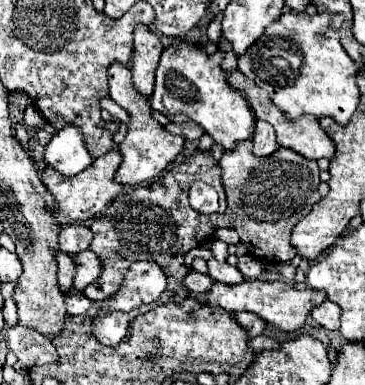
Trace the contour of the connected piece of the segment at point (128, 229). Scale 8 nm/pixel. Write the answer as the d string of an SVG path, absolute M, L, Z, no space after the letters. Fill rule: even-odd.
M198 151L198 153L190 155L184 163L180 163L172 171L164 173L160 179L152 181L146 187L136 187L128 193L122 193L106 207L102 217L98 217L90 225L90 229L94 233L90 251L94 251L96 257L102 261L102 275L98 281L88 285L86 291L82 291L88 299L99 302L114 295L124 281L126 269L134 261L158 263L168 279L166 291L160 295L160 298L152 304L142 306L142 309L138 309L138 313L147 313L160 305L162 301L164 303L166 301L182 301L182 299L190 297L186 287L182 287L182 279L188 273L188 269L184 267L184 255L190 249L200 247L216 231L216 215L202 215L202 213L194 211L188 203L188 189L198 179L210 183L218 191L220 211L224 211L226 197L224 197L224 187L220 181L220 167L212 159L210 151L206 151L206 153ZM158 207L164 213L158 213Z

